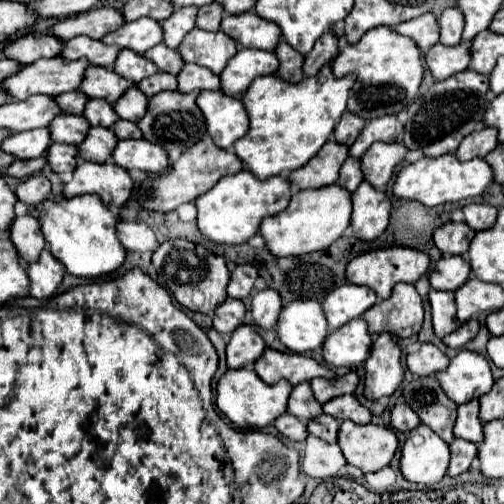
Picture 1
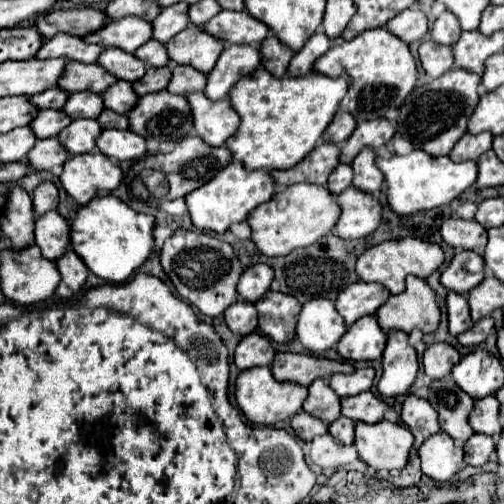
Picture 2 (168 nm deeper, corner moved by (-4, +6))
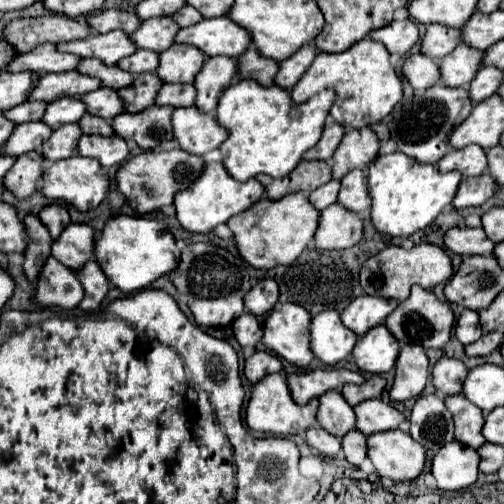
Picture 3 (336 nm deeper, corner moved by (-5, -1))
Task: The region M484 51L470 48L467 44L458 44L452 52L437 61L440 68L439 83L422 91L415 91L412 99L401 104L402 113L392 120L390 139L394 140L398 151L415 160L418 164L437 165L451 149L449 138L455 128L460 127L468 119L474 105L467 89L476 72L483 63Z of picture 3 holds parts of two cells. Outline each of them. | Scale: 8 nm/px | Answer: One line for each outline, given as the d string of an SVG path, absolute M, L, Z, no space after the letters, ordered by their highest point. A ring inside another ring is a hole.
M458 44L452 52L437 61L440 68L439 81L450 88L468 89L476 72L483 63L484 51L470 48L467 44Z
M439 82L422 91L415 91L412 99L401 104L402 113L392 120L390 139L394 140L398 151L415 160L418 164L437 165L451 149L449 138L455 128L468 119L474 103L471 102L467 89L450 88Z

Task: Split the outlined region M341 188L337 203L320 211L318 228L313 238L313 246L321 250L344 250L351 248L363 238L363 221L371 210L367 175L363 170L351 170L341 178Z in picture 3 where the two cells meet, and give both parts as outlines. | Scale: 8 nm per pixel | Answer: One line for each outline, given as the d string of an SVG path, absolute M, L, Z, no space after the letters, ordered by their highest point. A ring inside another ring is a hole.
M351 170L341 178L341 188L337 197L337 204L350 212L365 218L371 210L367 175L363 170Z
M334 203L320 211L313 246L321 250L351 248L363 238L364 218Z

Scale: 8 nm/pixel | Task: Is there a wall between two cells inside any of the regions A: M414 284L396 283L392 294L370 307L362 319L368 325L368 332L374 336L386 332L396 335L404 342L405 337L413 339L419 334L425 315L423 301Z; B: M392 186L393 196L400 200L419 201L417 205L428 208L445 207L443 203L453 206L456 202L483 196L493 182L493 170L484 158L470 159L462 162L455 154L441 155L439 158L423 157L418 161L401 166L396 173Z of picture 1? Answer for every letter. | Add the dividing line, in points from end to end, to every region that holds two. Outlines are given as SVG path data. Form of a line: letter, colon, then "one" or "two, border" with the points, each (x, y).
A: one
B: one

